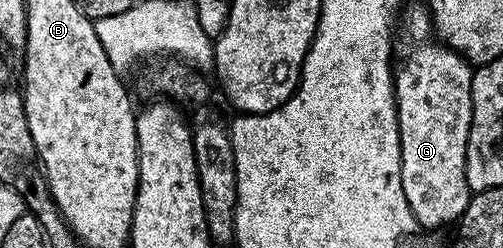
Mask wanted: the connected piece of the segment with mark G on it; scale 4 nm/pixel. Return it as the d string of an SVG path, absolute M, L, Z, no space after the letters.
M442 42L422 44L403 62L403 72L394 77L394 103L398 106L398 129L402 151L402 185L404 198L412 210L417 227L442 230L445 224L461 221L472 195L466 177L466 151L472 126L472 64L463 53Z

